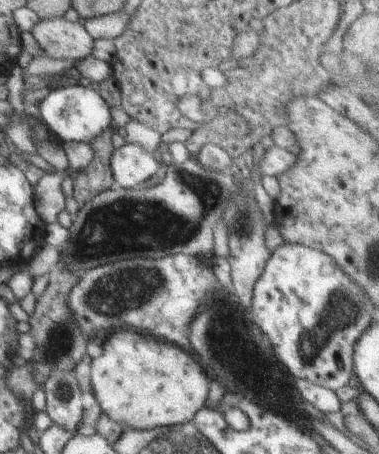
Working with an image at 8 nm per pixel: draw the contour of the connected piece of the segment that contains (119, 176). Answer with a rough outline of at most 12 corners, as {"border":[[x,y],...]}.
{"border":[[140,144],[111,156],[110,179],[138,188],[162,168]]}

